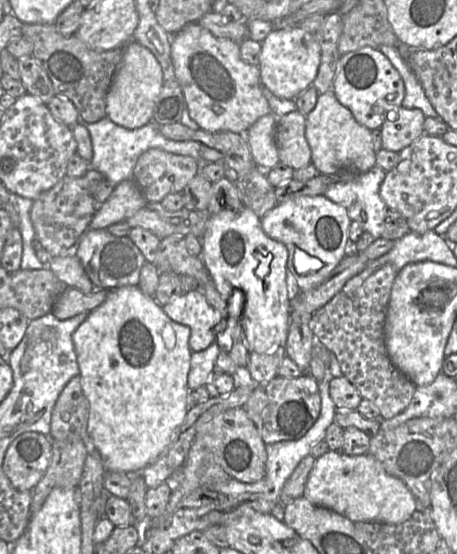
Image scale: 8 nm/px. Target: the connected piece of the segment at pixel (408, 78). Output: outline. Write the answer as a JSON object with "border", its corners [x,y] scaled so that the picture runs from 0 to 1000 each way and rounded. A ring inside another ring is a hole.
{"border":[[[832,83],[827,87],[856,112],[875,134],[886,159],[886,171],[880,193],[891,197],[919,197],[930,211],[961,213],[941,182],[932,175],[928,162],[895,123],[891,112],[880,105],[869,85]]]}

